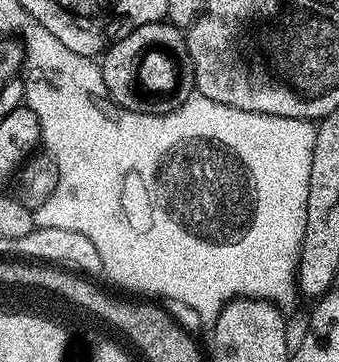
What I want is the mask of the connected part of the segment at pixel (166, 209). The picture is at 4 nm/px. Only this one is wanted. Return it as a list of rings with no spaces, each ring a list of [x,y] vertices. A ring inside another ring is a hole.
[[[38,25],[38,31],[33,37],[23,39],[22,41],[22,73],[26,78],[27,84],[30,86],[30,107],[38,115],[43,148],[48,148],[45,149],[47,156],[52,157],[54,163],[58,163],[58,187],[54,187],[54,195],[50,195],[50,199],[46,203],[42,203],[42,207],[38,207],[34,211],[37,229],[59,227],[61,231],[78,231],[82,235],[86,235],[86,239],[90,239],[90,243],[94,243],[94,248],[98,250],[103,276],[106,275],[114,284],[121,285],[124,289],[129,289],[127,292],[132,295],[147,295],[152,299],[169,297],[170,300],[177,301],[178,304],[185,305],[188,309],[193,309],[202,320],[208,321],[207,323],[214,323],[218,319],[220,312],[223,311],[225,305],[233,299],[258,297],[265,301],[273,302],[277,306],[285,307],[284,305],[290,304],[295,297],[298,297],[300,244],[306,231],[306,199],[308,198],[308,184],[310,183],[310,163],[314,155],[314,139],[316,138],[316,125],[311,120],[302,117],[275,117],[274,115],[266,115],[265,113],[242,111],[229,105],[214,103],[214,99],[206,99],[199,95],[189,97],[188,101],[182,103],[182,107],[178,107],[174,112],[163,113],[157,117],[153,113],[135,113],[129,109],[122,109],[109,97],[106,91],[106,83],[102,79],[102,71],[100,70],[99,64],[91,57],[78,55],[78,51],[70,51],[70,47],[66,47],[66,43],[62,43],[59,39],[54,39],[54,35],[50,35],[50,31],[46,31],[46,27],[42,27],[41,25]]]

